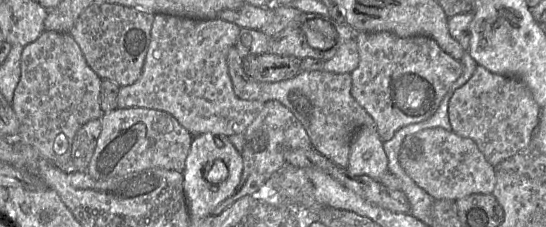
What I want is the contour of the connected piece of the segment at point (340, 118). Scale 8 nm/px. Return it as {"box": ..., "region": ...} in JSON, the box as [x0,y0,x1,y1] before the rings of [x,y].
{"box":[227,46,375,168],"region":[[[236,46],[229,49],[227,55],[228,72],[232,81],[235,94],[241,99],[258,100],[267,102],[277,100],[285,105],[301,122],[305,128],[312,147],[333,163],[347,168],[351,143],[354,134],[362,127],[375,128],[375,121],[371,115],[352,96],[352,78],[350,73],[331,73],[324,70],[300,71],[295,77],[279,82],[261,82],[248,76],[243,69],[243,58],[238,53]]]}

